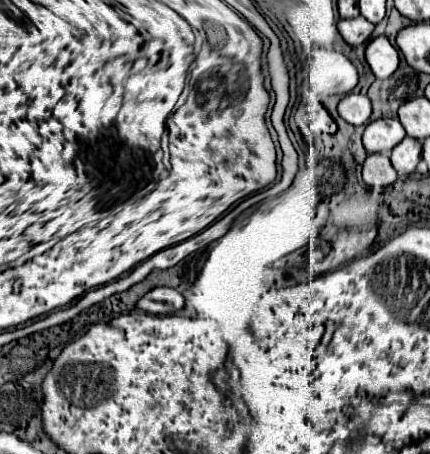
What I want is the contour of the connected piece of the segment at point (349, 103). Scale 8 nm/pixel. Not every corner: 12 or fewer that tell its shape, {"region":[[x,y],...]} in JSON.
{"region":[[346,94],[338,114],[352,126],[370,120],[370,100],[362,94]]}

